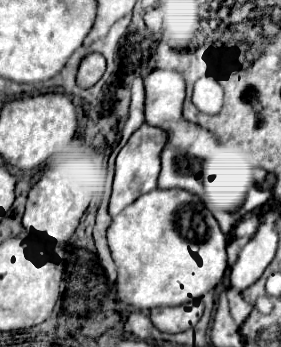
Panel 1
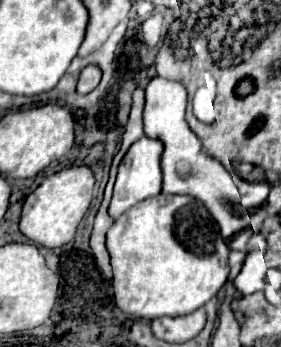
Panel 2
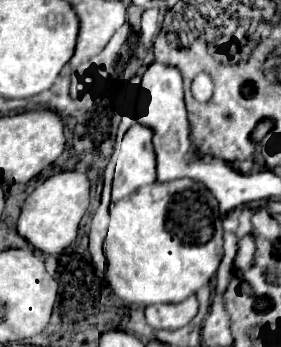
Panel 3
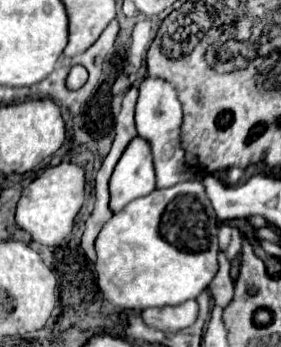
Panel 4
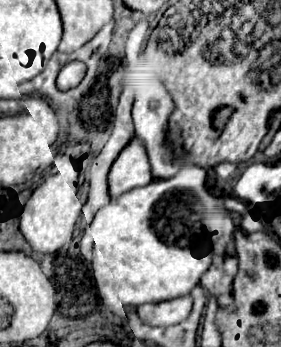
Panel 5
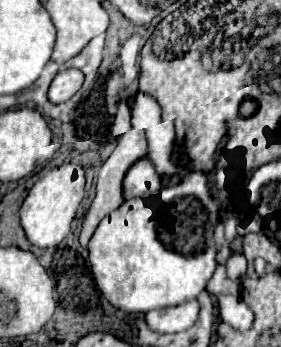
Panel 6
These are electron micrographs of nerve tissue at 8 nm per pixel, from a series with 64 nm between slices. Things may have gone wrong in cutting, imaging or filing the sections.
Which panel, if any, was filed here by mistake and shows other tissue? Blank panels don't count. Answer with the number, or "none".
none

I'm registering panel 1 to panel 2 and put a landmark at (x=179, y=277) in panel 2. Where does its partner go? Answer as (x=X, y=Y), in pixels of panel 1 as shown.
(x=174, y=269)

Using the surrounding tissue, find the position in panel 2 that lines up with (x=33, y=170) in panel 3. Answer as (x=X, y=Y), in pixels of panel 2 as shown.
(x=36, y=167)

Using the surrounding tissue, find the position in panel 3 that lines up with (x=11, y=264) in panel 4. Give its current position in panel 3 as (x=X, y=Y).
(x=9, y=273)

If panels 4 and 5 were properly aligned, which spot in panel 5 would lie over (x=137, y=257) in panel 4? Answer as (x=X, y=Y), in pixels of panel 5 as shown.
(x=133, y=250)

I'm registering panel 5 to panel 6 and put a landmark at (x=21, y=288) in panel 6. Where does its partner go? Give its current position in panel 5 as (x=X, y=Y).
(x=18, y=296)

